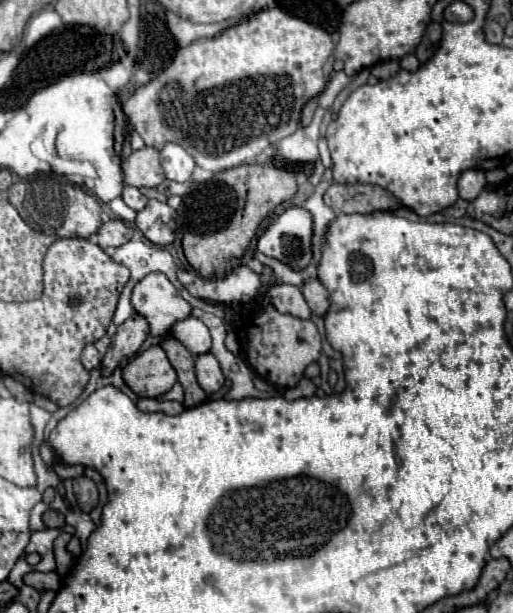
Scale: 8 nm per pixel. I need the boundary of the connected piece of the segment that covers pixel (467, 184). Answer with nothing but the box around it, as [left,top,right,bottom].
[458,169,486,201]

